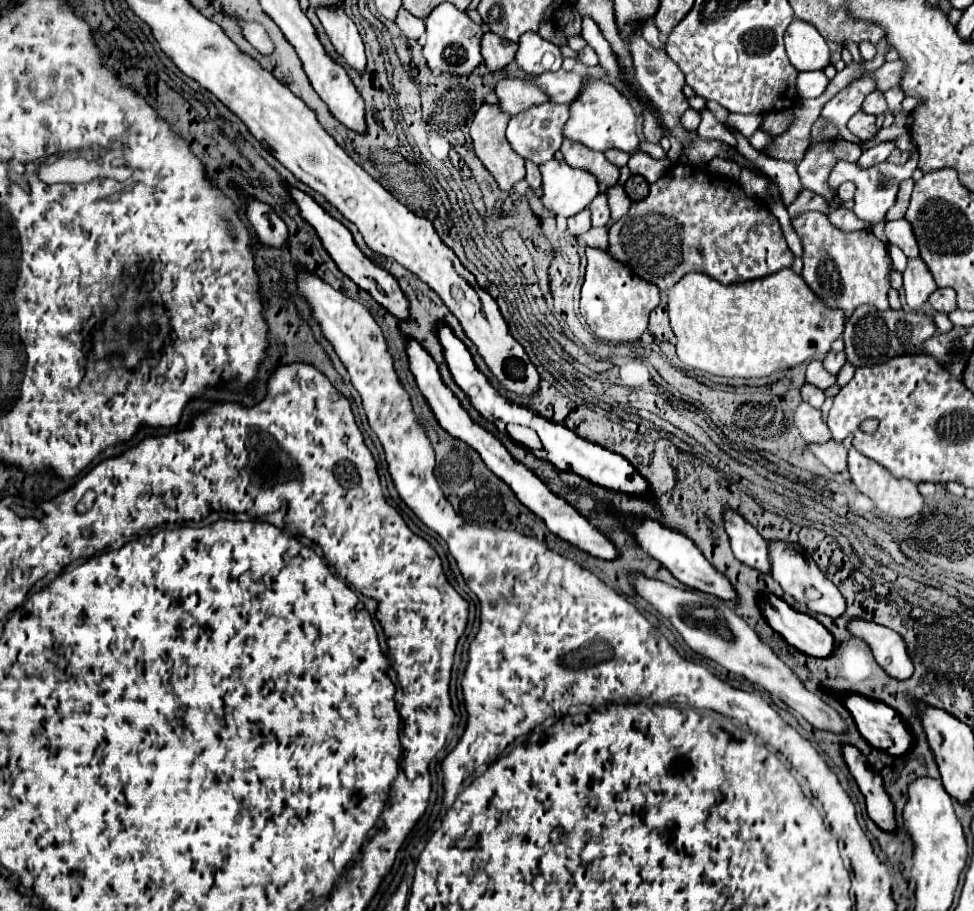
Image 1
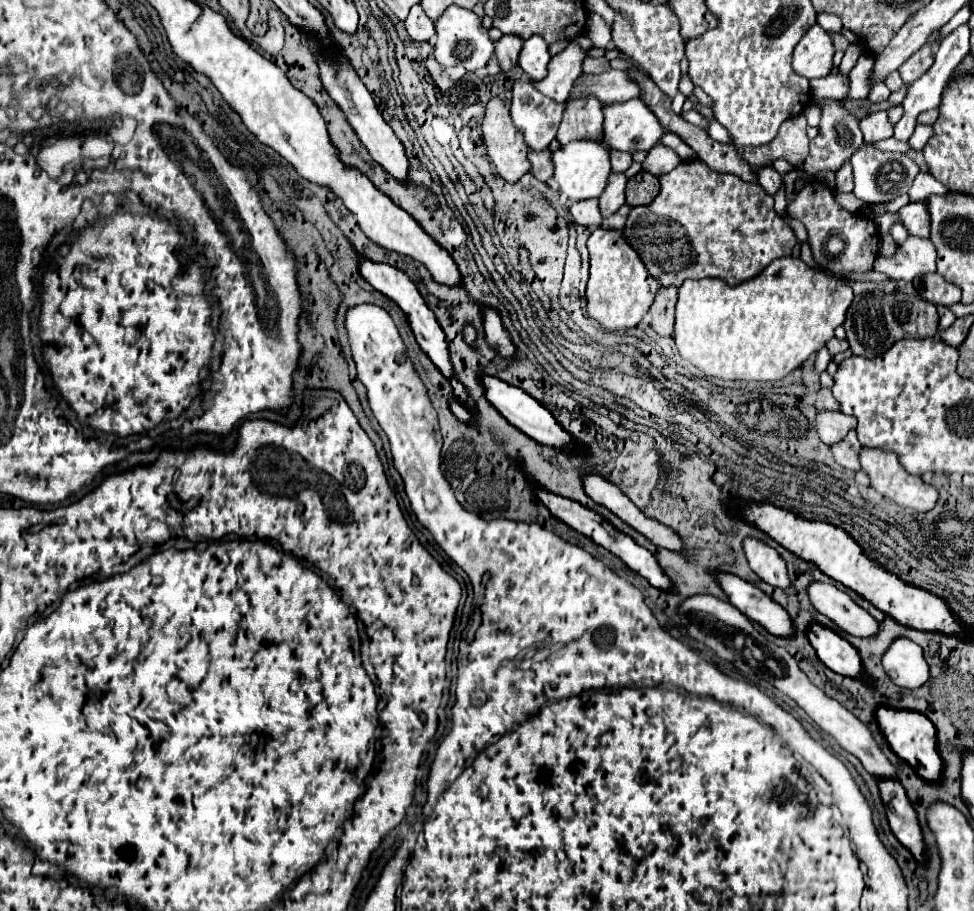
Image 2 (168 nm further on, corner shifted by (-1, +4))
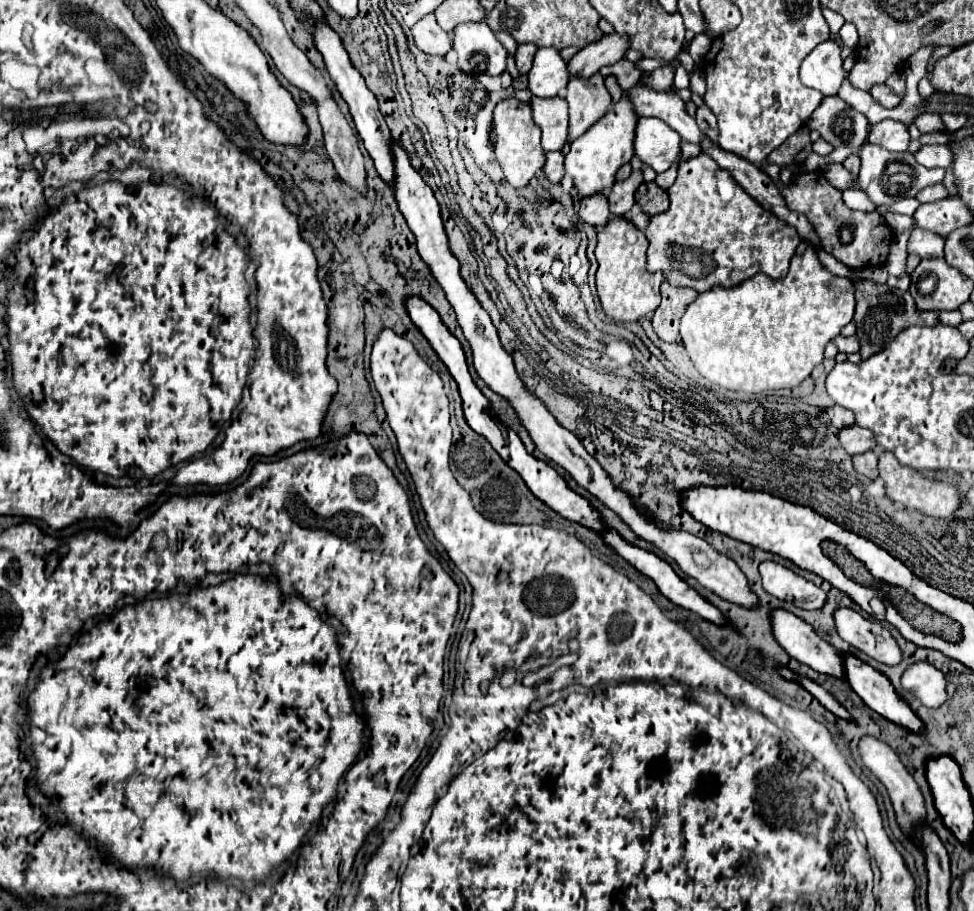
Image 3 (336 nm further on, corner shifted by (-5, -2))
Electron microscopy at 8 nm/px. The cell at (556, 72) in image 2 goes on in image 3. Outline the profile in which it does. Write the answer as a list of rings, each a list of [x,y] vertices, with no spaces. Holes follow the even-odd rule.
[[[613,32],[609,36],[603,36],[599,42],[585,46],[571,60],[567,60],[569,78],[573,78],[575,74],[579,74],[579,78],[587,78],[587,76],[599,72],[601,66],[621,60],[621,56],[627,48],[629,48],[627,40],[621,38],[619,34]]]

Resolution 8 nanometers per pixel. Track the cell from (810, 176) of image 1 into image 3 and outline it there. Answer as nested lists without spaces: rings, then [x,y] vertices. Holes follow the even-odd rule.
[[[825,96],[815,114],[811,114],[807,126],[817,130],[833,148],[859,148],[865,144],[869,132],[869,120],[837,96]]]

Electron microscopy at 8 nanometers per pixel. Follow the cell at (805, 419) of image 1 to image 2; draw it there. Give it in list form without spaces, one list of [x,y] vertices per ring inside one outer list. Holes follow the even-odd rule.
[[[819,412],[817,414],[817,432],[825,444],[841,442],[849,430],[857,428],[855,416],[847,416],[843,412]]]

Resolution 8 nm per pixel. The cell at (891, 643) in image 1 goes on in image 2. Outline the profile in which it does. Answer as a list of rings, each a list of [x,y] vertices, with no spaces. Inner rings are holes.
[[[897,638],[891,644],[887,654],[883,656],[883,666],[889,678],[901,688],[915,690],[931,678],[929,664],[923,658],[921,646],[907,638]]]

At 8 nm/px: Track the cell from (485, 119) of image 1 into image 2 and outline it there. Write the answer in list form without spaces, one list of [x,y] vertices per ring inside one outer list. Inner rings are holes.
[[[491,98],[481,128],[487,152],[495,162],[499,176],[515,184],[531,170],[531,162],[527,160],[529,146],[523,140],[523,132],[515,128],[509,116],[509,106],[511,102],[505,98]]]

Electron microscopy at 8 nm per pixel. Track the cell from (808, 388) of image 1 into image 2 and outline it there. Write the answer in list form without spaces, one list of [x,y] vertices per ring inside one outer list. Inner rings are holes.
[[[821,388],[821,390],[817,392],[815,408],[817,408],[817,410],[839,410],[839,404],[837,404],[837,400],[833,398],[833,394],[831,394],[829,388]]]

